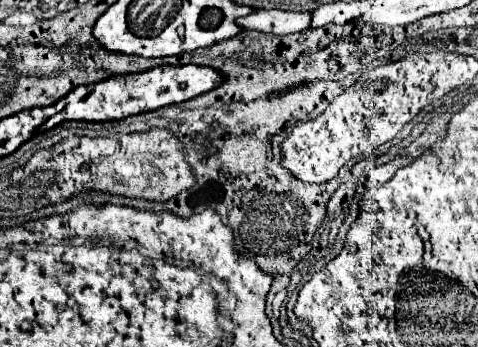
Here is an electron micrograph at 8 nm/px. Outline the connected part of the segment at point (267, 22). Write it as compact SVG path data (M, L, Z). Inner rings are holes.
M271 9L271 11L253 11L247 17L239 17L239 27L243 29L257 29L265 33L275 33L275 35L287 35L287 33L297 33L303 31L311 25L311 13L309 11L281 11L281 9Z

